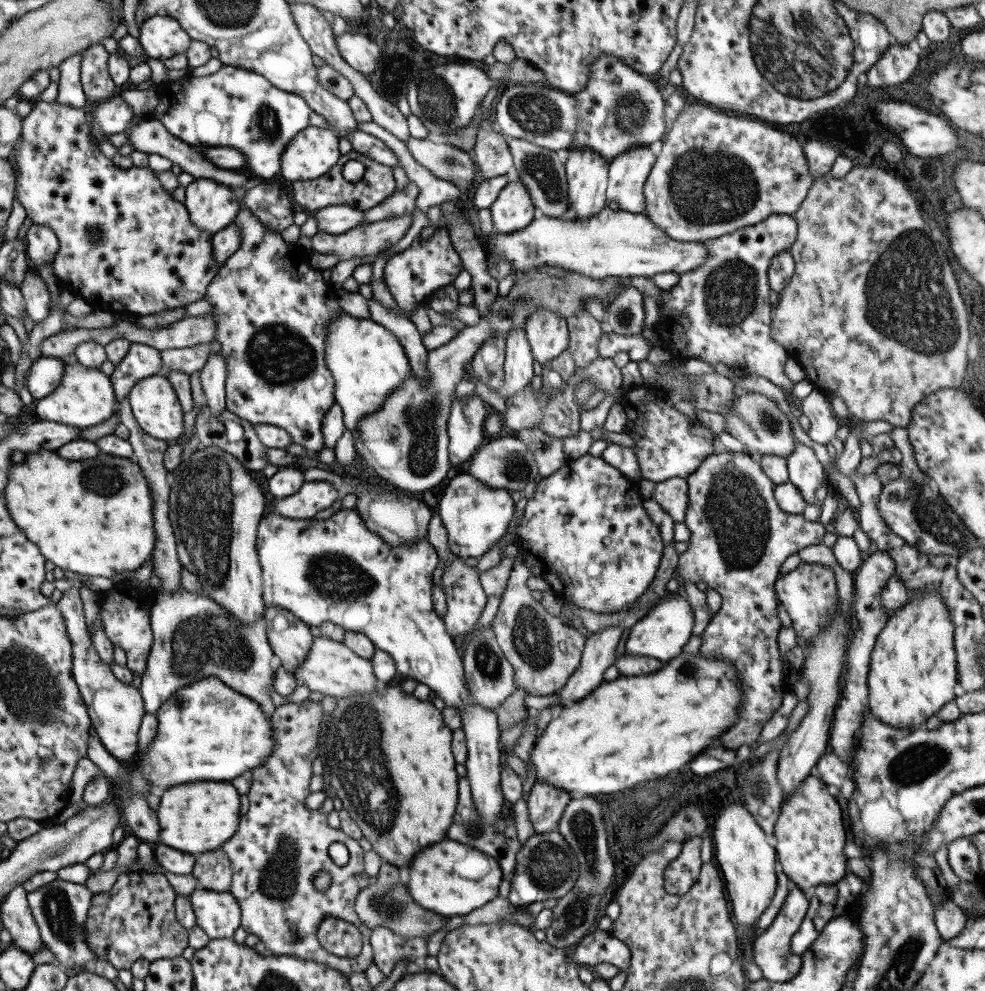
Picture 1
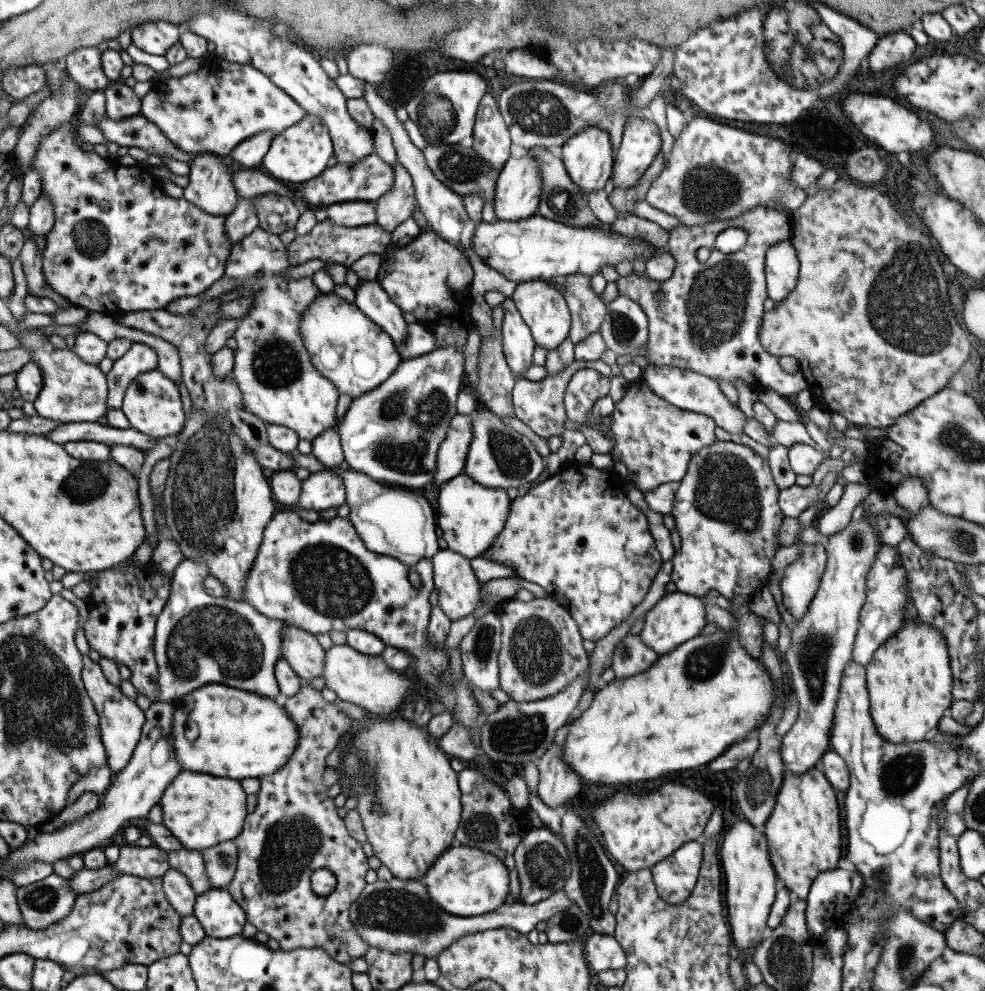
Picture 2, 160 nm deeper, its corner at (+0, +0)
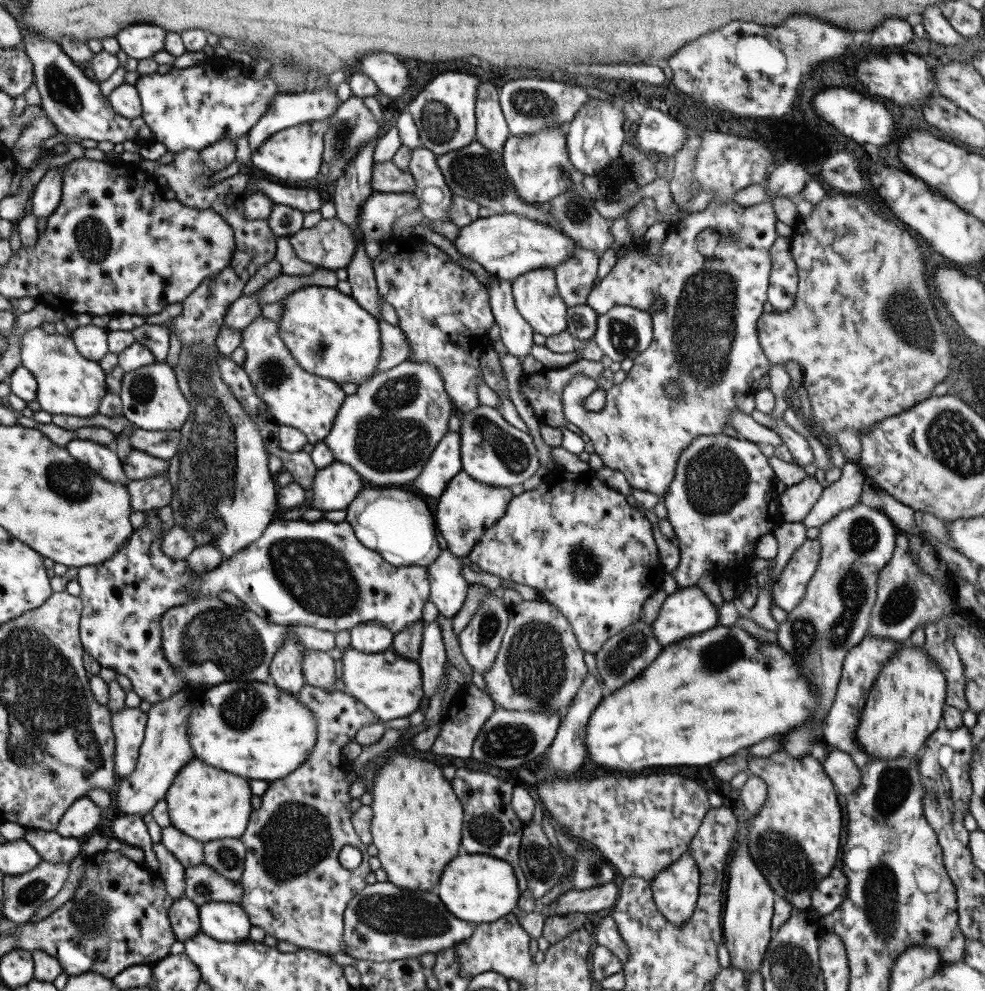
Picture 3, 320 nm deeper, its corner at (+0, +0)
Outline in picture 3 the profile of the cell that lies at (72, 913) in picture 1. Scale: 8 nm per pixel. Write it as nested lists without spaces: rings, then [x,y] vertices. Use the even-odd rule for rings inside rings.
[[[39,861],[39,864],[20,875],[3,875],[3,906],[1,906],[1,916],[13,922],[17,926],[26,924],[35,916],[37,910],[43,906],[47,900],[51,900],[56,896],[61,888],[69,872],[69,864],[52,863],[47,861]]]

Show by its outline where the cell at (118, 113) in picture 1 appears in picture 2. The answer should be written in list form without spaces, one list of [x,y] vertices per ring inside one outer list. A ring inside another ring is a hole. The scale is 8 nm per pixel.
[[[123,81],[112,82],[103,90],[105,95],[105,116],[111,120],[126,119],[140,114],[140,100]]]

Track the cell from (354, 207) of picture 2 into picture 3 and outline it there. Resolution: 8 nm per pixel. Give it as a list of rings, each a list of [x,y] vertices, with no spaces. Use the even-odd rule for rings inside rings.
[[[372,192],[370,197],[365,200],[362,208],[359,209],[360,221],[358,225],[364,232],[365,240],[381,241],[386,237],[386,233],[390,230],[391,224],[401,216],[413,213],[417,210],[417,199],[411,193],[375,193]]]

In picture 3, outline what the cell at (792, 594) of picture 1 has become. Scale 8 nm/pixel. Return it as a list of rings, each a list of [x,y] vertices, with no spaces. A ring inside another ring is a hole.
[[[806,538],[800,545],[770,585],[772,602],[786,613],[804,597],[806,582],[809,582],[819,560],[821,547],[816,538]]]

